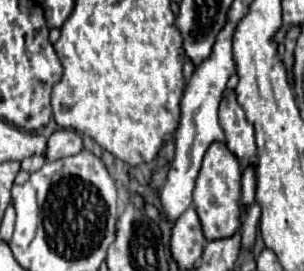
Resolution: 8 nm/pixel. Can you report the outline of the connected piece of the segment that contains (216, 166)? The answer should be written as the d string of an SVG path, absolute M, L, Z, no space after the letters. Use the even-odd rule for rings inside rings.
M212 144L202 162L202 170L194 188L194 208L200 216L200 224L206 240L224 240L234 236L242 226L242 170L238 160L226 150L224 144Z

